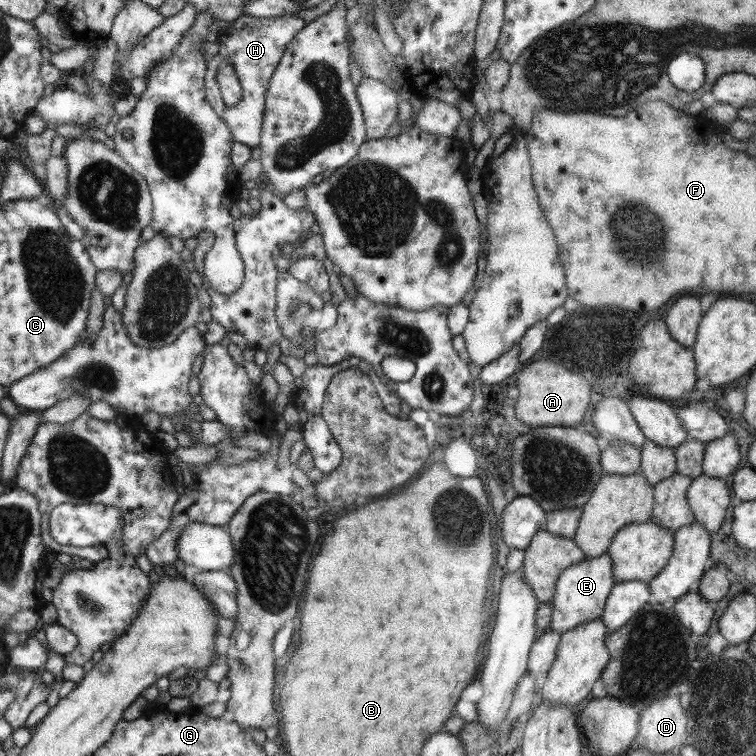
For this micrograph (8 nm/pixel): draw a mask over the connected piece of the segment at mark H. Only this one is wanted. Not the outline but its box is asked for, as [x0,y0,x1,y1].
[203,15,305,148]

